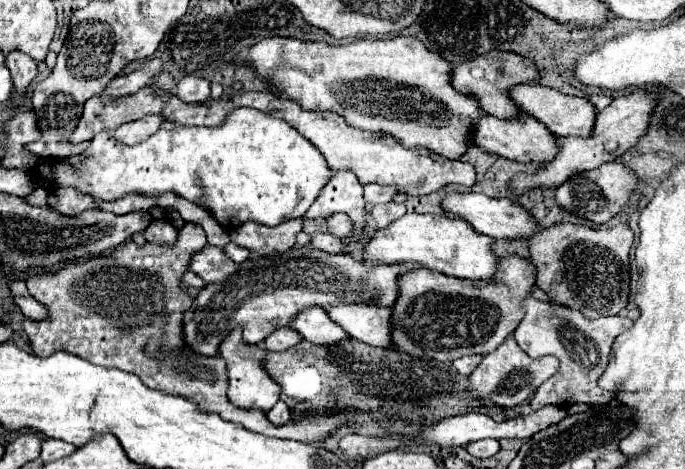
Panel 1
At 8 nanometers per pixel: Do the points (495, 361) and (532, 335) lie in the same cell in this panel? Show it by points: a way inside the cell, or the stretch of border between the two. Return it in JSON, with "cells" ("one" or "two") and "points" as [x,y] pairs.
{"cells":"two","points":[[513,335],[520,348],[528,356],[542,357],[552,355],[559,360],[559,368],[556,374],[542,382],[528,402]]}

